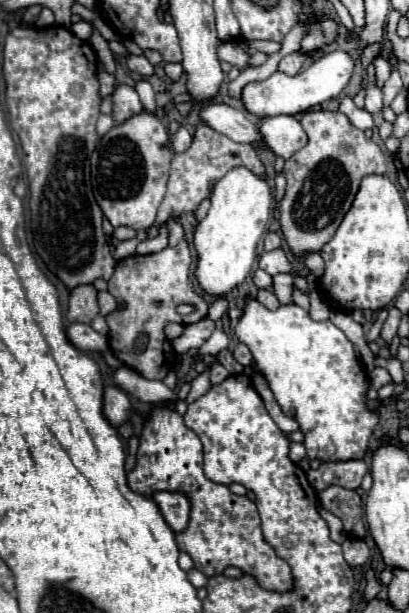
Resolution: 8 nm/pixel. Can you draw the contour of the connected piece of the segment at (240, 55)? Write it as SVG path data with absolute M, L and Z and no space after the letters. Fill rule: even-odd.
M219 42L217 54L219 54L219 60L225 60L225 62L229 62L241 70L247 68L249 54L243 48L239 48L237 42Z

